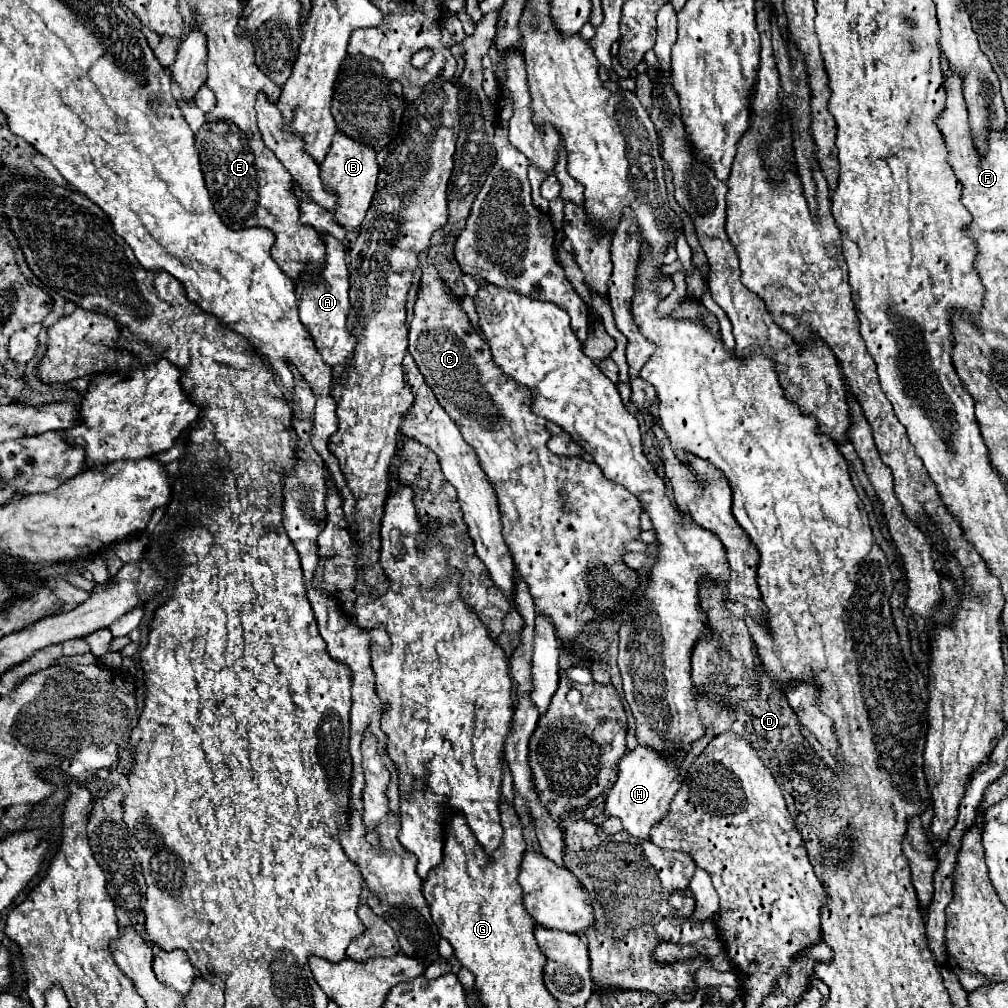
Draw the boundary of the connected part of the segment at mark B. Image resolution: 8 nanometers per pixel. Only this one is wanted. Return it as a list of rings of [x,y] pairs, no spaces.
[[[338,133],[334,137],[334,143],[326,155],[326,159],[320,165],[320,175],[328,187],[336,189],[340,195],[340,225],[348,231],[356,231],[372,203],[372,195],[376,191],[376,179],[378,179],[378,163],[376,163],[376,151],[356,139],[350,139],[344,133]]]

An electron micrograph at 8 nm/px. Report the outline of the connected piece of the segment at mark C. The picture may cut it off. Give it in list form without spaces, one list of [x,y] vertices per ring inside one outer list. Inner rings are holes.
[[[428,257],[420,259],[420,267],[422,283],[416,295],[414,319],[410,323],[408,351],[436,393],[438,403],[460,427],[466,443],[478,453],[480,465],[498,493],[500,511],[504,515],[504,541],[512,551],[518,575],[526,581],[530,595],[534,597],[536,613],[546,615],[554,623],[562,653],[572,665],[592,667],[594,661],[590,659],[590,651],[580,649],[576,643],[578,635],[582,635],[584,627],[592,621],[614,619],[622,613],[630,605],[634,591],[640,587],[640,573],[624,563],[624,555],[628,553],[626,543],[638,541],[642,533],[640,499],[620,483],[606,479],[598,465],[588,463],[582,457],[560,457],[550,453],[546,443],[552,435],[546,429],[546,419],[532,411],[532,391],[504,375],[492,363],[488,345],[472,327],[460,303],[452,299],[450,287]]]

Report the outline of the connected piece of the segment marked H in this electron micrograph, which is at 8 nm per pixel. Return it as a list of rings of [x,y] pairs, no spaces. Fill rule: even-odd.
[[[706,727],[706,733],[700,739],[696,739],[692,743],[690,751],[684,755],[682,765],[676,759],[670,759],[652,747],[636,745],[636,749],[626,753],[618,763],[618,779],[612,785],[612,789],[606,793],[604,813],[610,817],[618,817],[622,821],[624,829],[630,831],[632,835],[648,839],[648,831],[650,831],[652,823],[656,823],[656,819],[660,819],[660,815],[664,815],[664,811],[668,811],[668,803],[670,803],[672,795],[678,791],[678,787],[682,785],[688,765],[704,751],[704,747],[712,741],[712,737],[714,737],[714,729]]]

